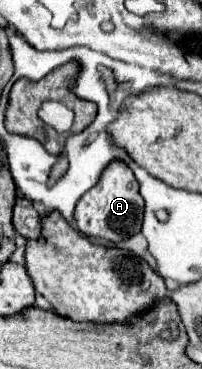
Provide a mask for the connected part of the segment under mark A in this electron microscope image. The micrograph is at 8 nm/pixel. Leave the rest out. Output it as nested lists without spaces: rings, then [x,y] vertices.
[[[113,160],[101,172],[101,180],[95,184],[95,188],[87,190],[77,202],[75,206],[77,230],[85,236],[121,242],[141,230],[143,208],[145,204],[143,204],[143,196],[139,194],[139,182],[133,176],[131,168],[121,160]]]

